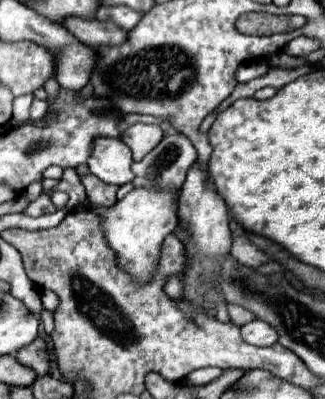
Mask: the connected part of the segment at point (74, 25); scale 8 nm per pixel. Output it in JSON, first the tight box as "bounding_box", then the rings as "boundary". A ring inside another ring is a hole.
{"bounding_box":[62,16,126,46],"boundary":[[[70,16],[62,22],[62,26],[74,36],[78,38],[82,44],[90,44],[100,46],[100,44],[120,44],[120,40],[126,38],[126,30],[118,28],[116,24],[110,22],[98,22],[94,18],[78,18],[78,16]]]}

